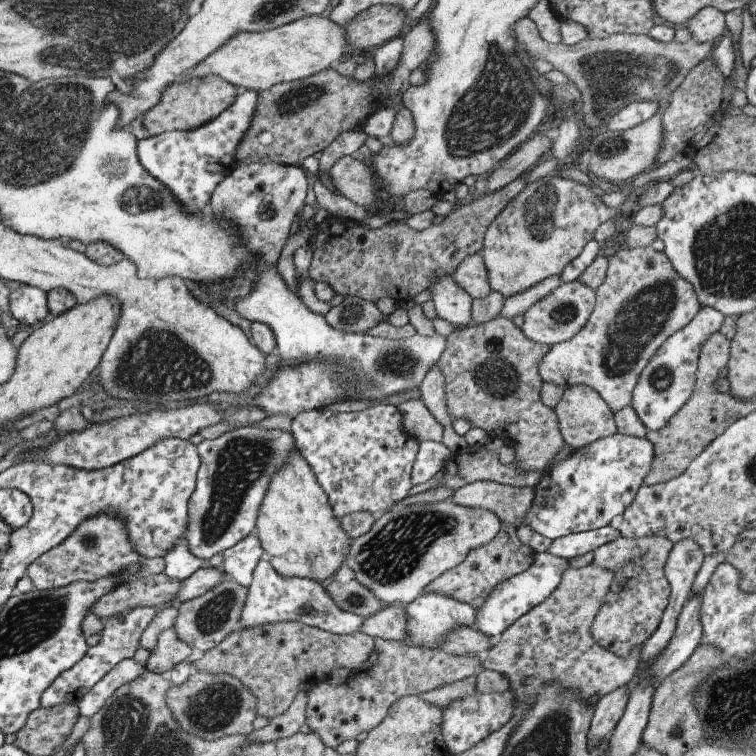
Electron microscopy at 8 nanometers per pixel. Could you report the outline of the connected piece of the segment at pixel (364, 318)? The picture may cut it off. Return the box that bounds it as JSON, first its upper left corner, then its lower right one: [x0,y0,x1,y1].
[325,297,383,333]

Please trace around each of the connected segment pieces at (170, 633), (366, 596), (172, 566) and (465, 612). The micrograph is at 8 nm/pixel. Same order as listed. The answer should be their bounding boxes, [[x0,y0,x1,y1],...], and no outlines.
[[146,630,192,675],[324,579,384,618],[164,538,206,581],[402,594,476,651]]

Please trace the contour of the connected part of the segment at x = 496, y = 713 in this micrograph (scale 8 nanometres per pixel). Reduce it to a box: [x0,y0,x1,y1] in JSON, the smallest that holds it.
[442,689,514,755]

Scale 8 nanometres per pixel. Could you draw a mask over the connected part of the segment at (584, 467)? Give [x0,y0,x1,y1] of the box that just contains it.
[524,433,654,540]

